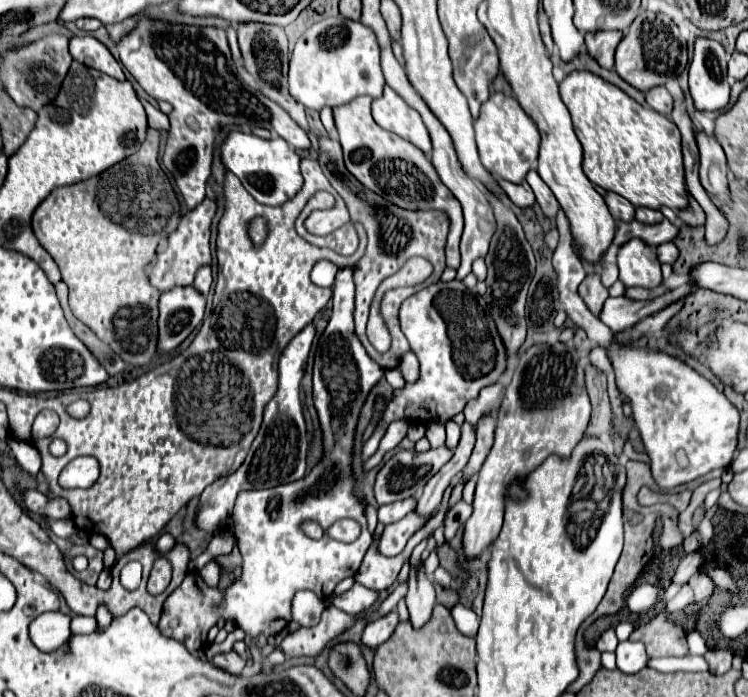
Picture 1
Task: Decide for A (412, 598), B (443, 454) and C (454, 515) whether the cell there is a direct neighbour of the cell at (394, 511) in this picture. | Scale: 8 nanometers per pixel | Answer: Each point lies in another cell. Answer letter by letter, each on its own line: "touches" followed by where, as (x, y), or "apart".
A: apart
B: touches (398, 500)
C: apart

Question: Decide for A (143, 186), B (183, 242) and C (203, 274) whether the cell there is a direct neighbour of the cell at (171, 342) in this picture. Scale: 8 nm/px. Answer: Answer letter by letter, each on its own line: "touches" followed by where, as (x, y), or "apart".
A: touches (157, 323)
B: touches (176, 286)
C: touches (198, 290)

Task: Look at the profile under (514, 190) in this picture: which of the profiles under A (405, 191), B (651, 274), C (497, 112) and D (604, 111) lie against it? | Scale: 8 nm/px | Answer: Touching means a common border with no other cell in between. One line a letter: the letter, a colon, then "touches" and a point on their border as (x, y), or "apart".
A: apart
B: apart
C: touches (509, 180)
D: apart

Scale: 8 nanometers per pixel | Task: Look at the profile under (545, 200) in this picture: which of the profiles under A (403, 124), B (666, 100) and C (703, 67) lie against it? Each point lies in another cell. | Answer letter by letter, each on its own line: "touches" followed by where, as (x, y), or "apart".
A: apart
B: apart
C: apart

